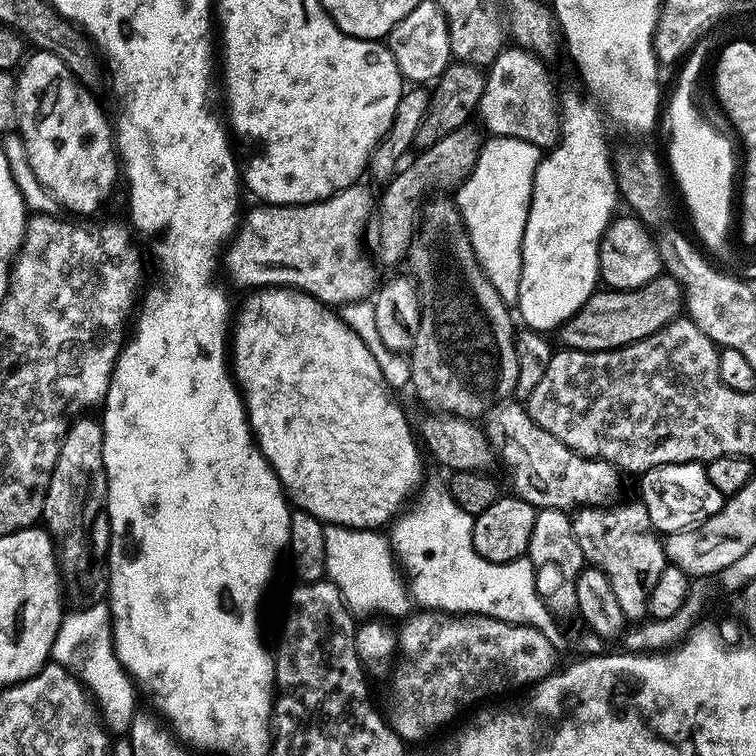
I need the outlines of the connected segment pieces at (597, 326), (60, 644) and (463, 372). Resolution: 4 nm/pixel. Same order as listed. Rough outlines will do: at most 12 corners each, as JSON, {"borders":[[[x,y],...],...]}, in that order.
{"borders":[[[684,288],[593,292],[558,335],[565,349],[609,352],[685,311]],[[107,603],[69,611],[50,660],[84,685],[109,733],[127,733],[138,689]],[[459,208],[410,245],[412,388],[479,421],[516,391],[516,332]]]}

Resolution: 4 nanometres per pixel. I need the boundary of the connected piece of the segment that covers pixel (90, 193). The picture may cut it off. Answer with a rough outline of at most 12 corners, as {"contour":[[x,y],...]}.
{"contour":[[61,56],[19,65],[38,182],[88,218],[118,176],[114,128]]}

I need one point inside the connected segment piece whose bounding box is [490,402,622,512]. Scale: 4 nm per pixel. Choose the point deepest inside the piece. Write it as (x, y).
(547, 474)

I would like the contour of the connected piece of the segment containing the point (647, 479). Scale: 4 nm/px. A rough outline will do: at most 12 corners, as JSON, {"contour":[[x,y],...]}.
{"contour":[[703,463],[643,473],[639,499],[660,534],[696,527],[726,499]]}

